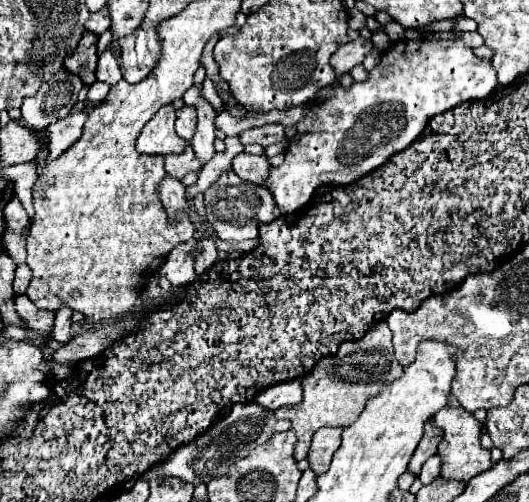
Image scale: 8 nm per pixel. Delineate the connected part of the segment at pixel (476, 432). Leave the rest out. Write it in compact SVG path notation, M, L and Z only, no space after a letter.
M444 406L440 408L440 412L436 412L430 422L434 426L438 426L444 432L444 440L438 444L438 454L442 456L442 478L444 480L462 480L468 482L472 476L486 472L488 468L492 468L490 462L490 452L482 450L480 446L480 428L482 422L474 418L472 412L464 410L462 406L452 408L452 406Z

